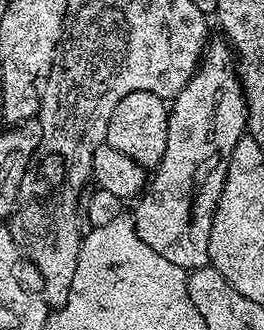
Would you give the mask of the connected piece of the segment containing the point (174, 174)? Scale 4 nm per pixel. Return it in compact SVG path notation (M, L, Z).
M209 43L204 49L200 67L171 101L164 157L155 169L156 177L153 180L151 177L150 187L135 201L136 212L131 213L138 238L142 238L142 242L146 242L146 246L150 246L154 254L162 254L162 258L185 270L209 267L210 226L216 213L218 198L222 194L226 161L232 157L236 143L245 139L247 127L248 103L244 100L244 89L240 86L234 53L227 43Z

